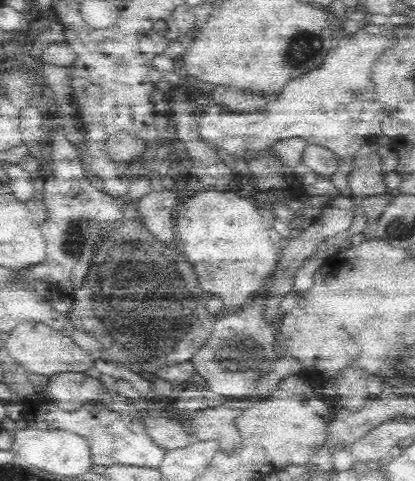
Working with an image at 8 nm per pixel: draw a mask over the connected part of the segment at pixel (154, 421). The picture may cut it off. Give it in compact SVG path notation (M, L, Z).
M148 418L143 423L148 438L162 450L176 450L192 442L182 423L165 418Z

